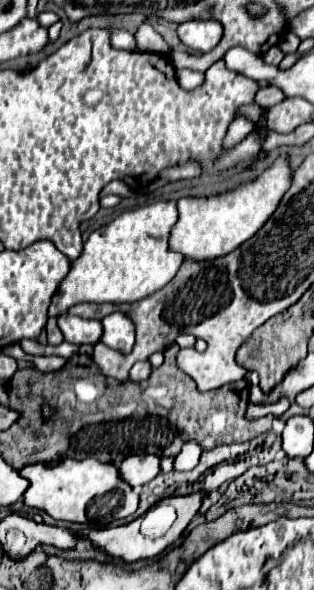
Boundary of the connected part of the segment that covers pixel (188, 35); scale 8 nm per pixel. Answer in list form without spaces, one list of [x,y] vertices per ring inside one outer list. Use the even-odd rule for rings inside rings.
[[[186,21],[176,29],[180,41],[200,53],[206,53],[218,45],[222,39],[222,25],[218,21]]]

